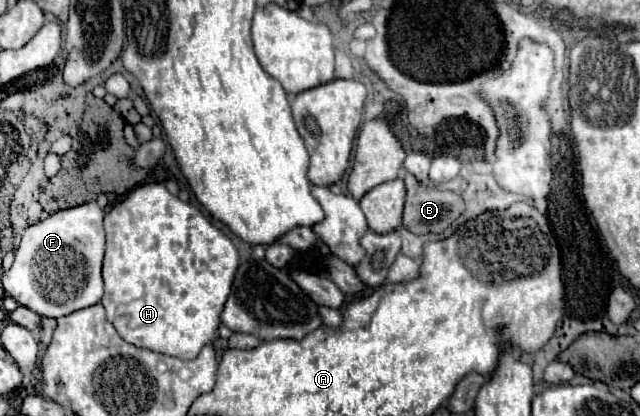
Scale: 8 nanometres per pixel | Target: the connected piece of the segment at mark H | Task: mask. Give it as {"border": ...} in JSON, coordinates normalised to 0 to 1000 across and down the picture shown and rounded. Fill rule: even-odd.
{"border":[[[225,442],[209,452],[163,524],[166,615],[163,615],[163,712],[166,764],[200,827],[281,865],[303,865],[328,827],[344,784],[344,755],[359,712],[372,649],[372,606],[359,572],[328,538],[300,490],[266,466],[256,442]]]}

